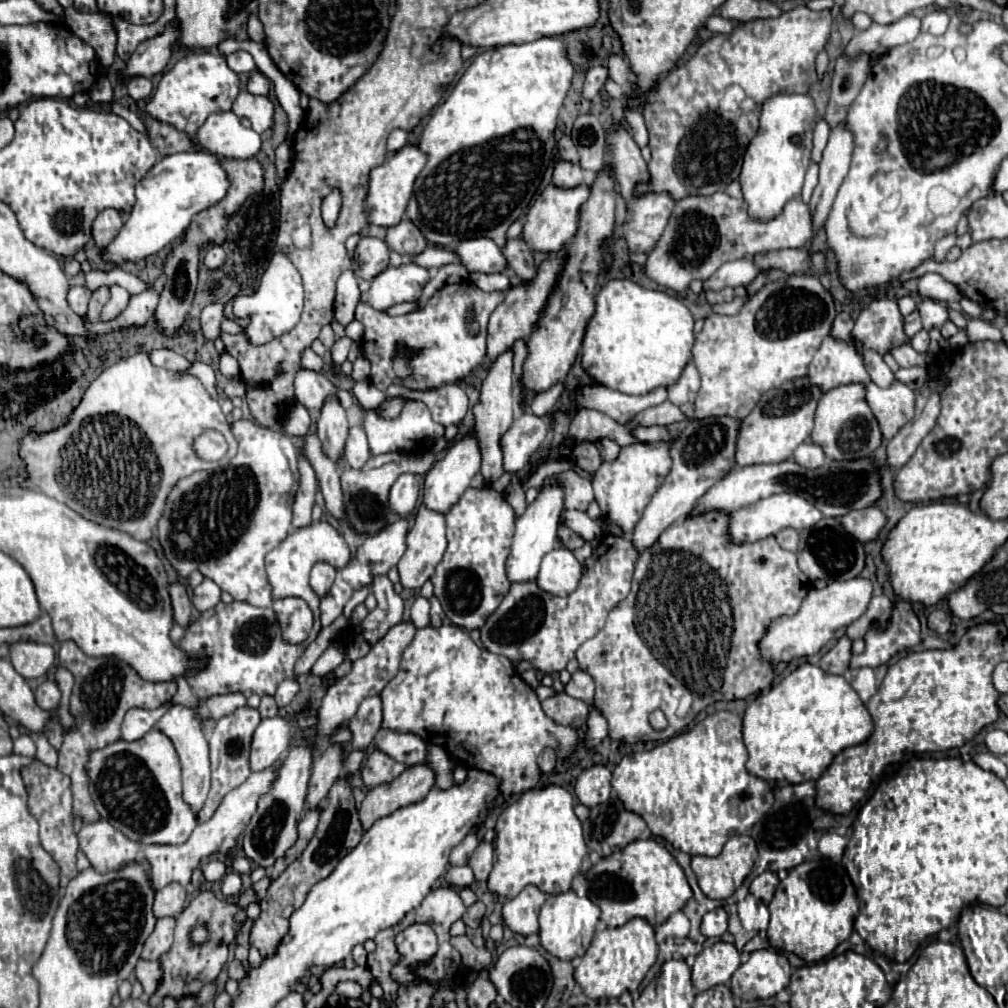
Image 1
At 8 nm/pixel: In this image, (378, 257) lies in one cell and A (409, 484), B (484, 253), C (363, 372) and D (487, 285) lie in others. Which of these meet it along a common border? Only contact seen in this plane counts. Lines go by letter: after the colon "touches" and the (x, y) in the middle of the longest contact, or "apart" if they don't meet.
A: apart
B: apart
C: apart
D: apart

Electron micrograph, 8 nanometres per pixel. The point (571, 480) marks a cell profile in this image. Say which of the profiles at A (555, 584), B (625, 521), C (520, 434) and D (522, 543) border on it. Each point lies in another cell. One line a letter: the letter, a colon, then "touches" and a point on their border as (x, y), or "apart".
A: apart
B: touches (593, 489)
C: apart
D: touches (562, 492)

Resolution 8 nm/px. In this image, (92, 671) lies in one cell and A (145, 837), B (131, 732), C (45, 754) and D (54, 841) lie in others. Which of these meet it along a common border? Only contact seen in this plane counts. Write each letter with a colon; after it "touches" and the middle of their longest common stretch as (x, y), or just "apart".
A: touches (89, 776)
B: touches (137, 707)
C: touches (57, 758)
D: touches (70, 788)

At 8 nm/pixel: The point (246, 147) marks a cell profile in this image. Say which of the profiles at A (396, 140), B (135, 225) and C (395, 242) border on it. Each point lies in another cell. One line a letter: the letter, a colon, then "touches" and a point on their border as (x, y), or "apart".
A: apart
B: touches (212, 152)
C: apart

